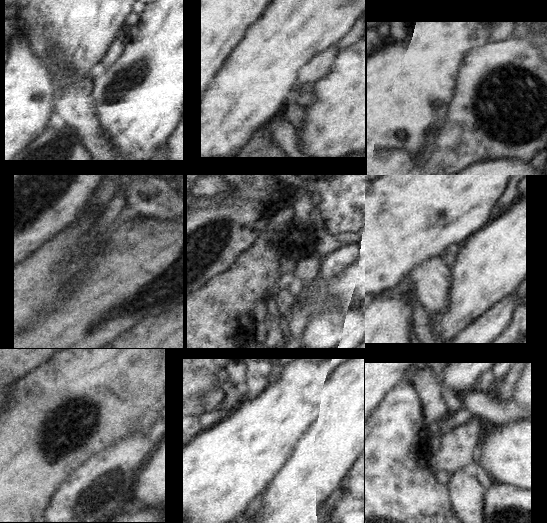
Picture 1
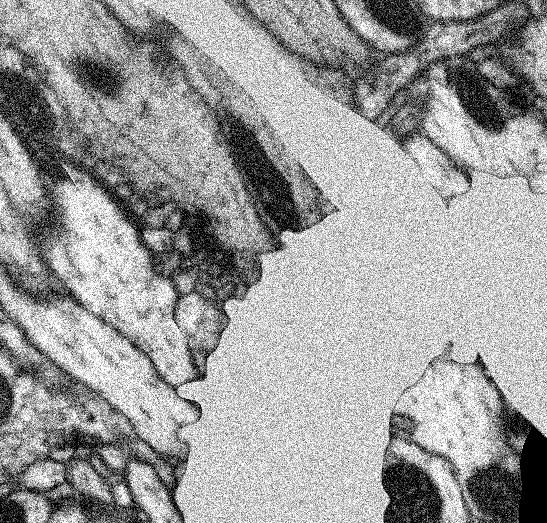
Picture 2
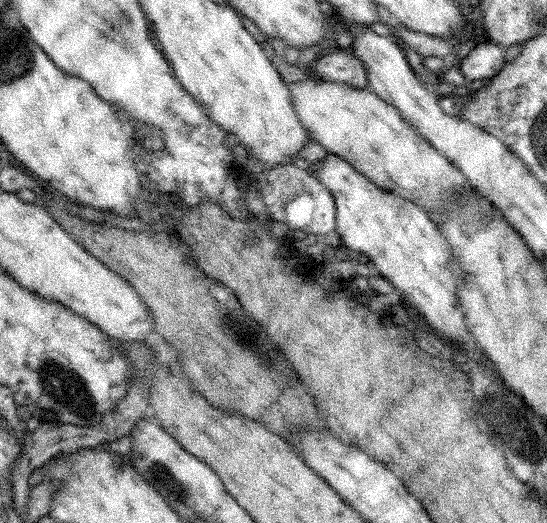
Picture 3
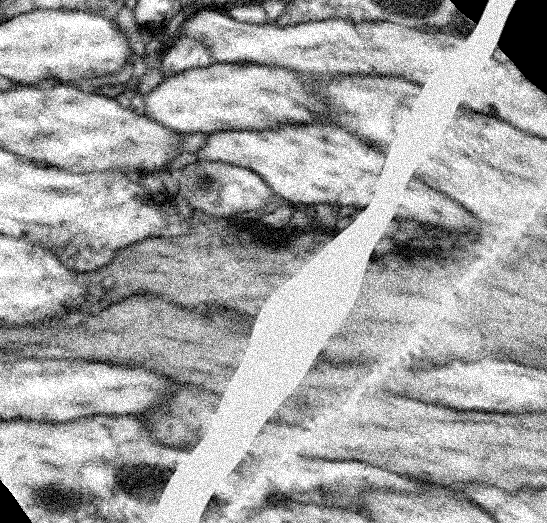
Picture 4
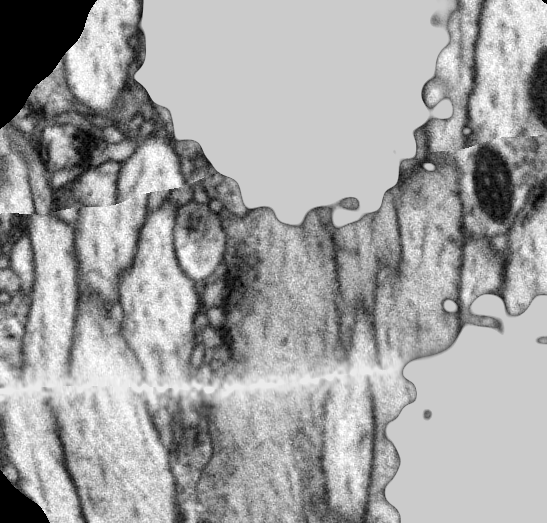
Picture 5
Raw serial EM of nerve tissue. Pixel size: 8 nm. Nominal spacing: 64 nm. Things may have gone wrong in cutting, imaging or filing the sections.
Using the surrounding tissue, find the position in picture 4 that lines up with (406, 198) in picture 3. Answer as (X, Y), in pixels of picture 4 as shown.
(316, 128)

